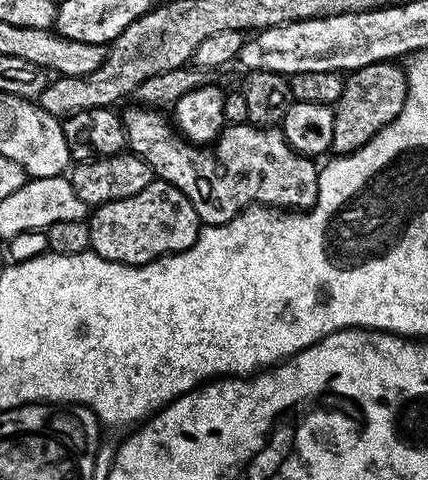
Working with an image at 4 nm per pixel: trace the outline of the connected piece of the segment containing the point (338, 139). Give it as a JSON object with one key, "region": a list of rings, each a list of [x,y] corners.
{"region":[[[394,61],[369,64],[360,70],[350,71],[350,73],[346,75],[343,91],[339,98],[333,103],[335,123],[333,124],[333,144],[331,145],[331,150],[334,151],[336,155],[352,154],[354,150],[359,150],[365,144],[369,144],[369,140],[373,140],[373,136],[377,136],[377,132],[381,132],[381,128],[385,128],[403,111],[406,95],[406,69]]]}

